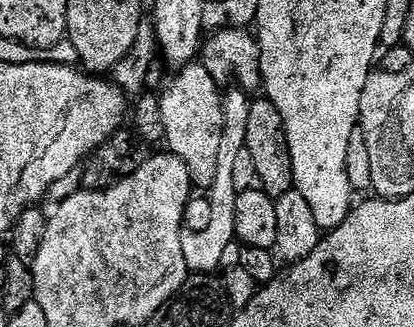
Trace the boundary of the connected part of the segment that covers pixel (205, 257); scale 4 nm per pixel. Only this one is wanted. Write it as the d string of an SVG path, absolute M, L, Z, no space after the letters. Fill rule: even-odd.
M234 87L223 96L222 107L224 111L224 133L222 154L219 156L219 165L216 167L216 179L210 184L208 196L212 203L212 219L204 231L192 231L186 229L182 235L182 246L184 247L184 259L186 268L191 274L205 273L214 275L219 272L222 247L220 243L231 240L236 231L236 182L234 182L234 164L236 155L246 147L246 136L248 135L248 111L251 100L245 90Z

